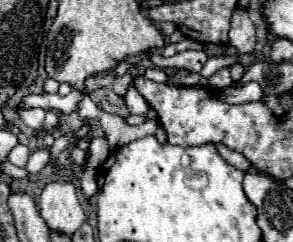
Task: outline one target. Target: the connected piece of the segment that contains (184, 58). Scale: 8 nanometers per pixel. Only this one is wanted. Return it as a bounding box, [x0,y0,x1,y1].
[150,49,206,71]

